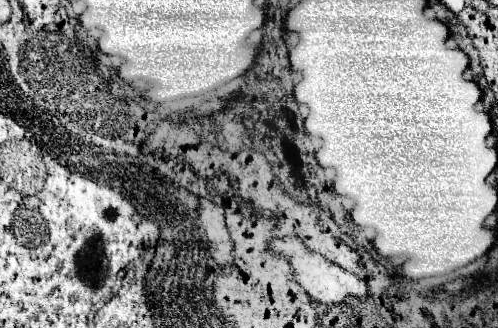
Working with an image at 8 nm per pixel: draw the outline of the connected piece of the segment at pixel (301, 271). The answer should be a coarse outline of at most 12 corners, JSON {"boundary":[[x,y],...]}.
{"boundary":[[298,236],[274,238],[270,250],[320,304],[366,298],[354,272],[304,248]]}

